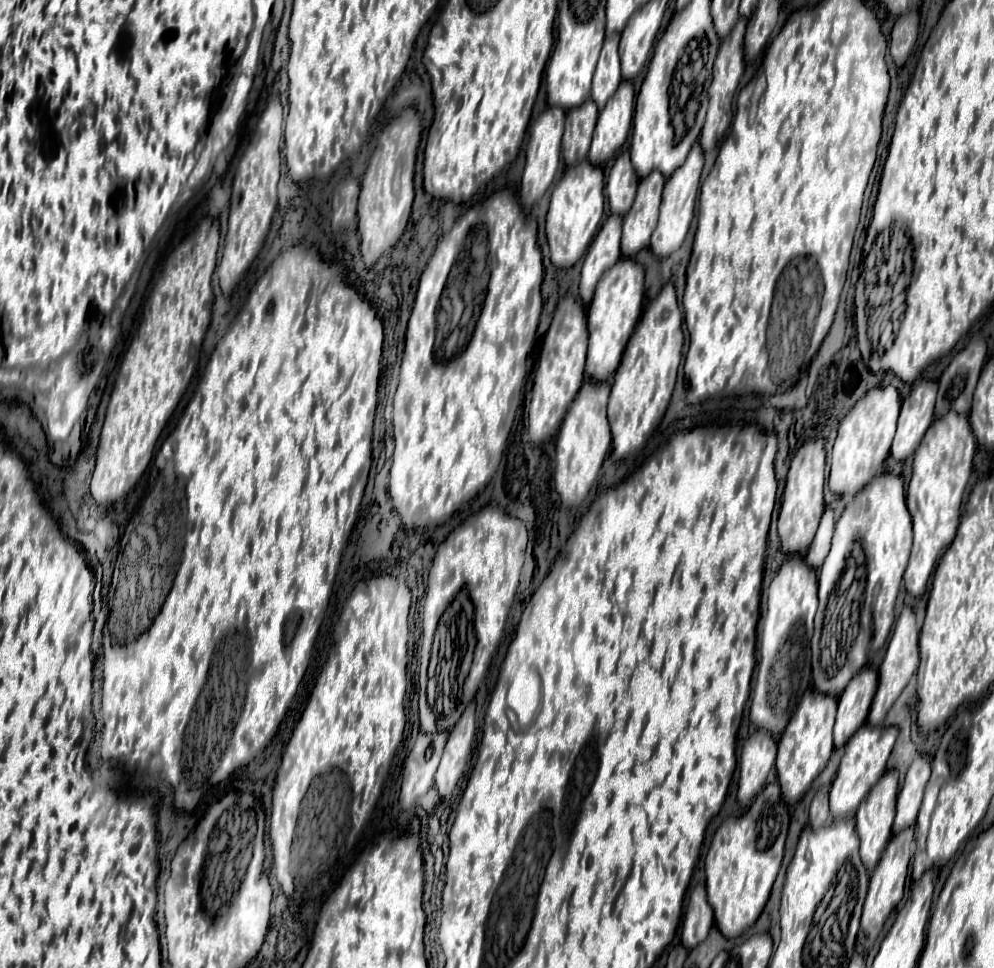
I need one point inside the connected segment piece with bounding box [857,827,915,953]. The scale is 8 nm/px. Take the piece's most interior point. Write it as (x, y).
(887, 886)

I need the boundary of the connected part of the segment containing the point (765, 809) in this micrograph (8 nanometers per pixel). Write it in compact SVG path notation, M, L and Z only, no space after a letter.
M769 783L765 787L765 791L761 791L761 795L757 795L757 799L751 803L749 811L743 817L729 817L727 821L723 821L723 825L713 835L711 847L705 857L707 899L715 913L715 925L727 939L735 939L735 937L743 935L759 919L759 915L771 895L771 887L777 879L779 867L781 867L781 859L785 853L787 829L789 829L789 811L787 811L787 805L783 803L781 789L777 783Z

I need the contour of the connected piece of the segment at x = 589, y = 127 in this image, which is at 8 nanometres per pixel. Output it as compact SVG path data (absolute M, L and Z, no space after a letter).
M591 99L589 103L577 107L577 111L567 111L563 133L563 159L567 165L575 165L587 159L597 115L599 109Z

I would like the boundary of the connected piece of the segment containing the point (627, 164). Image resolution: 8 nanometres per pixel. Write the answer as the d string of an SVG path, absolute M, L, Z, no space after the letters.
M621 153L615 159L615 165L609 173L607 179L607 197L609 197L609 207L611 213L615 215L627 215L637 193L639 177L631 165L629 153Z

